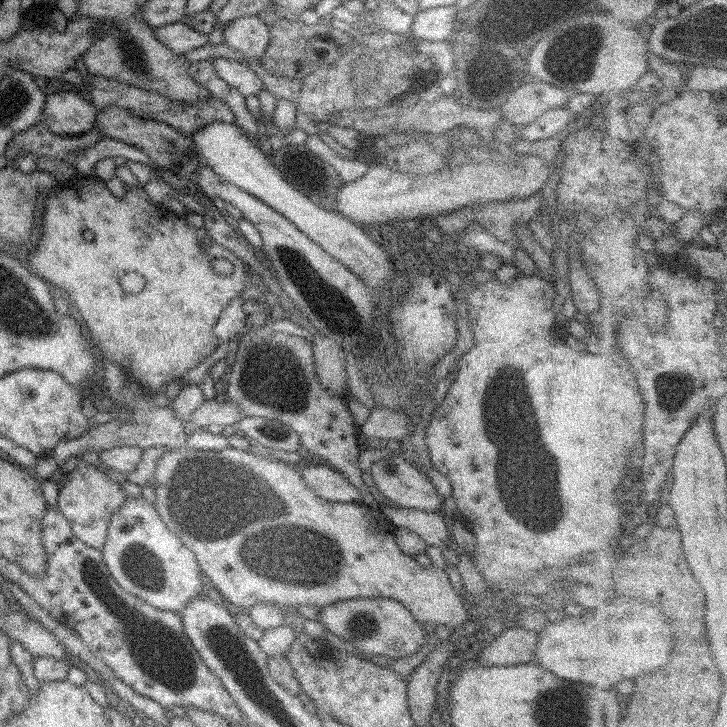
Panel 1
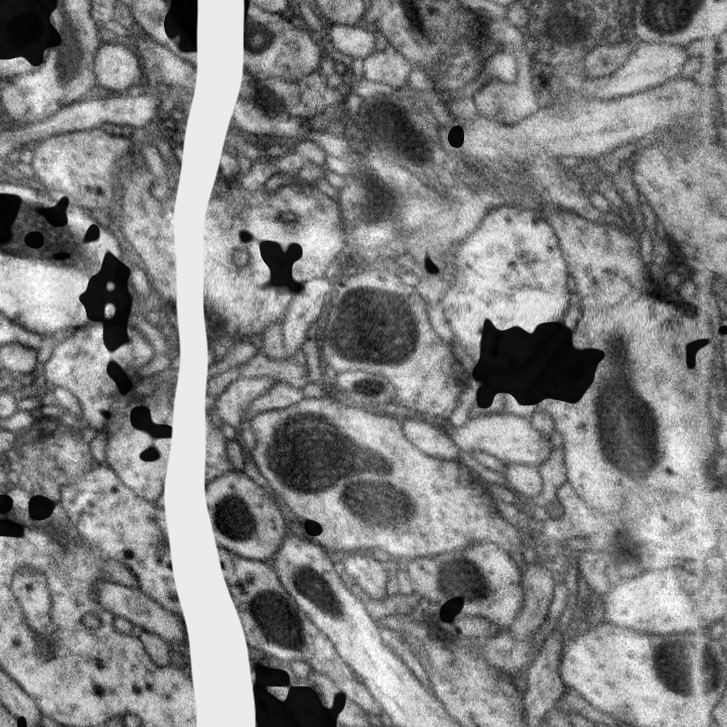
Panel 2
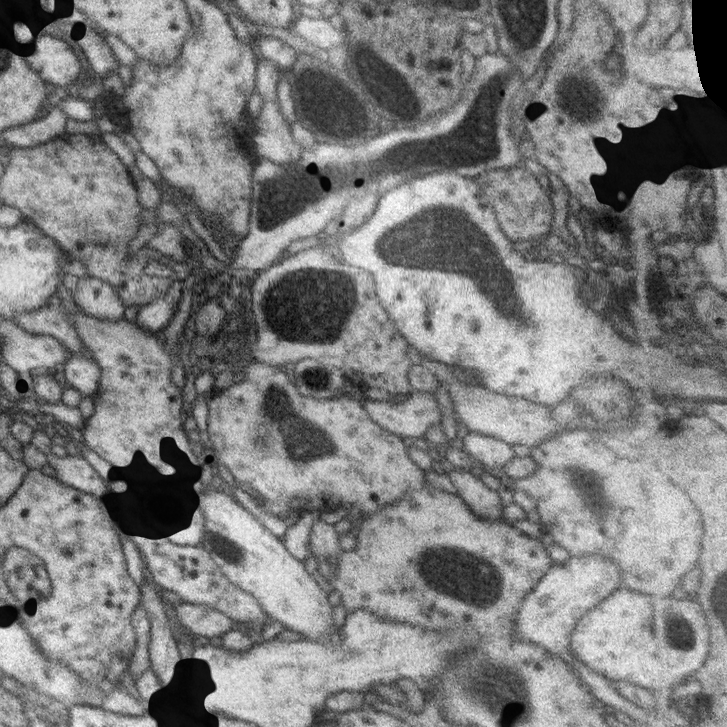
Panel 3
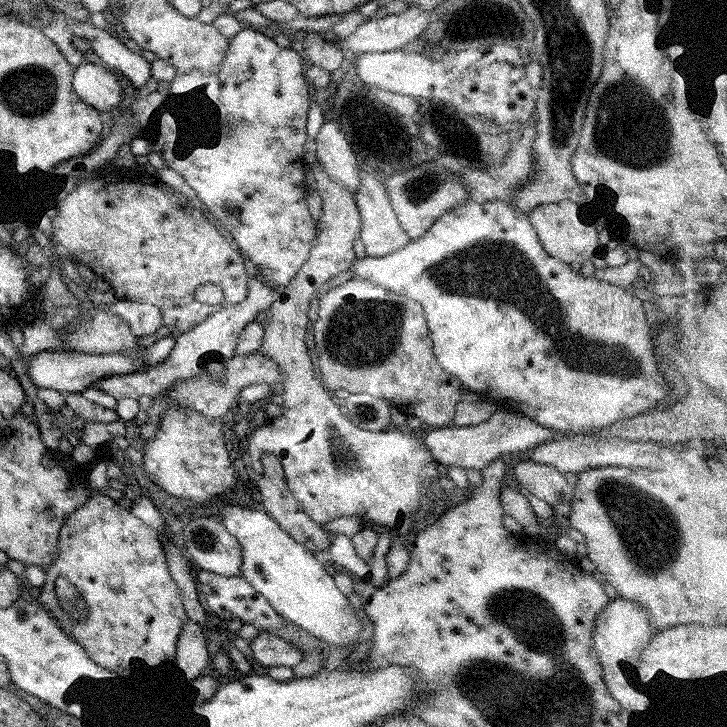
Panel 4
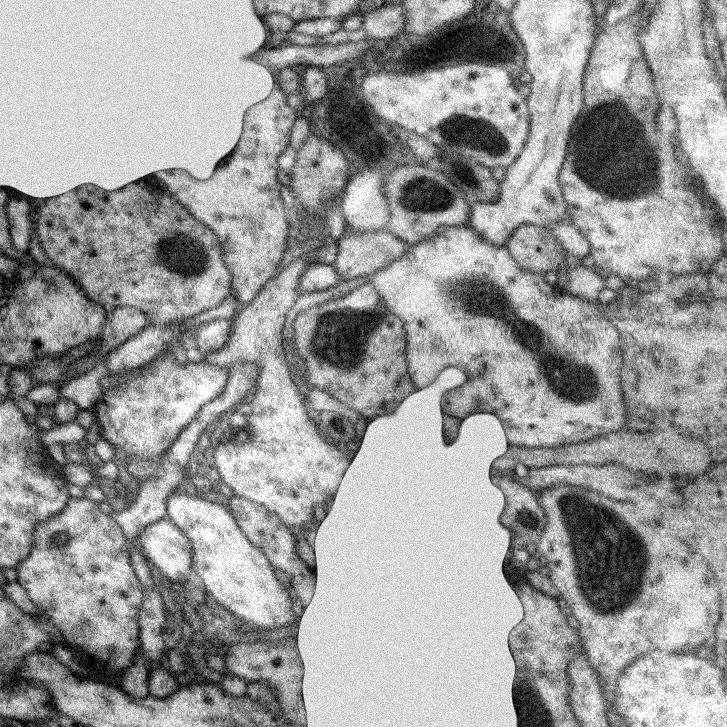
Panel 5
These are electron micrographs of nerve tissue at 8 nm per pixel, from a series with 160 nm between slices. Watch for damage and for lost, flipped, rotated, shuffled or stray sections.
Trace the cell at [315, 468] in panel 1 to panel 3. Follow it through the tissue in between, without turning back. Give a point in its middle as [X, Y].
[409, 420]

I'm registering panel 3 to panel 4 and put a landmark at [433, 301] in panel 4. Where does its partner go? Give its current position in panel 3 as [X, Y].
[383, 270]

